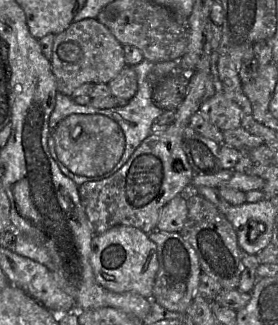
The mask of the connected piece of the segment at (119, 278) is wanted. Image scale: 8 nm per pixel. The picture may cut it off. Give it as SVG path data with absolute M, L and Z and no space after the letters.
M117 225L100 235L95 235L91 242L90 262L96 281L104 288L115 293L138 293L152 300L158 272L157 246L142 230Z

